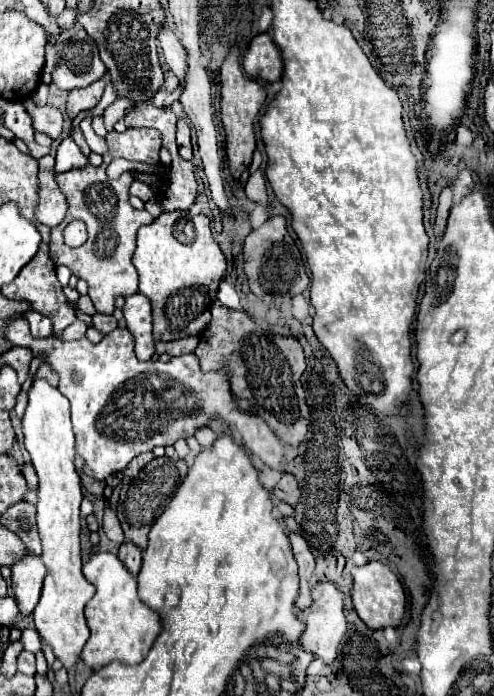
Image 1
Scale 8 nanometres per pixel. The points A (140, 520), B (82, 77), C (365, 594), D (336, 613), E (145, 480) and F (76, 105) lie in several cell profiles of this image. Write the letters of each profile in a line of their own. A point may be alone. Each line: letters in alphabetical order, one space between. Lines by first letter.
A E
B
C
D
F

